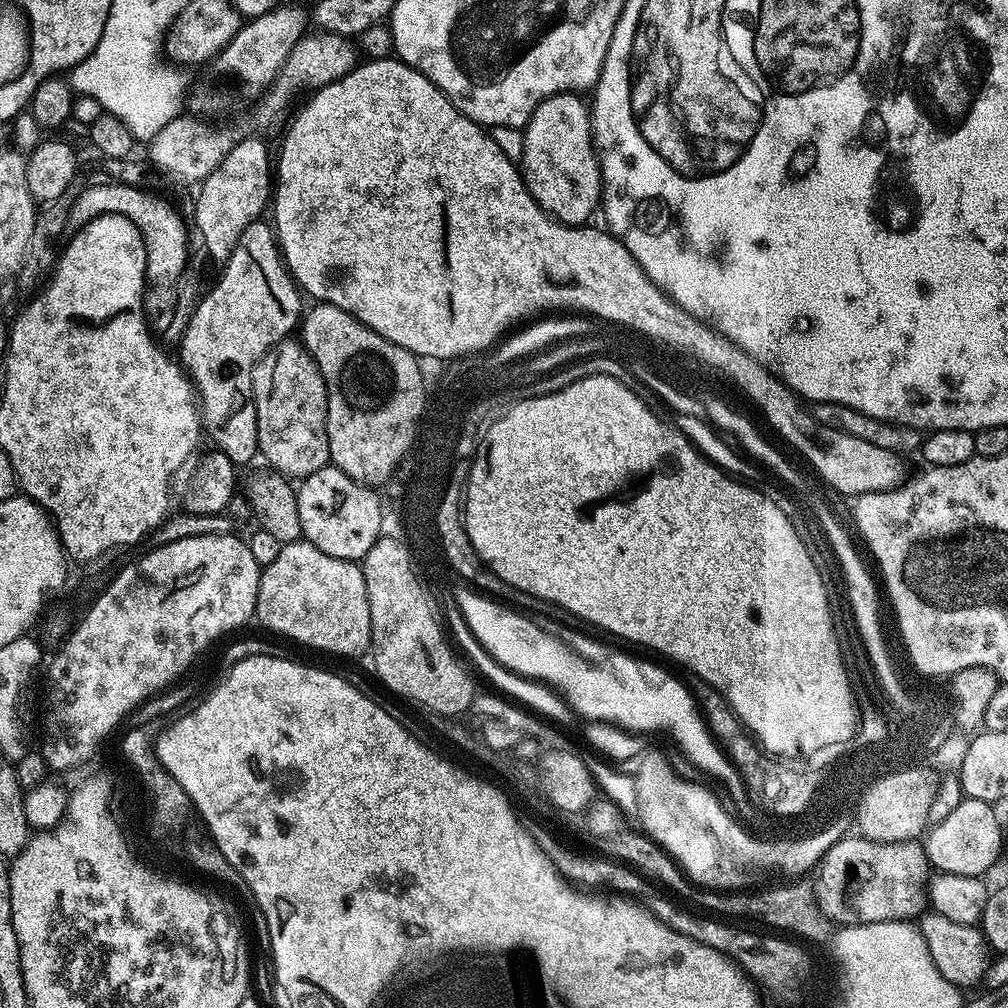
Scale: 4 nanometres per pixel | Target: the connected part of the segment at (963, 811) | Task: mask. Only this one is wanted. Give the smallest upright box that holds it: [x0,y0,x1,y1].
[926,798,1000,877]

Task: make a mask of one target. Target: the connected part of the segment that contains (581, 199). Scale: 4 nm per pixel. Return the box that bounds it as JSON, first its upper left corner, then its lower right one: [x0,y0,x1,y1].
[518,92,602,226]

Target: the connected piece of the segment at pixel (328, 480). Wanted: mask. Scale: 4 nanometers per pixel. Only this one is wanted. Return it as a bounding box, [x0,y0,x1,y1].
[296,466,381,562]

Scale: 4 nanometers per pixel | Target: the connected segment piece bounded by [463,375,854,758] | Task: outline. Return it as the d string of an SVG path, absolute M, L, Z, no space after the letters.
M606 375L582 378L580 381L574 382L573 385L558 390L557 393L546 394L544 397L532 396L526 400L513 403L507 411L497 415L487 425L486 431L479 441L477 461L470 466L466 477L466 495L463 497L463 522L474 550L480 555L480 559L486 567L498 578L504 579L510 586L517 587L518 590L524 591L528 595L536 595L538 599L546 599L548 596L552 596L552 600L560 600L560 604L568 604L568 608L576 608L576 612L584 612L584 616L589 616L591 623L599 622L608 628L616 628L616 632L624 632L624 636L632 636L633 642L641 649L653 648L654 651L661 652L666 659L673 660L674 663L681 664L684 668L689 668L687 671L691 675L702 678L702 682L706 682L714 690L722 693L728 705L736 712L737 718L755 737L760 747L764 749L765 753L771 754L773 757L788 758L784 756L789 756L789 758L795 758L799 752L812 752L812 748L820 748L820 744L828 744L828 740L844 740L844 736L848 736L848 732L852 732L852 700L848 700L848 692L854 684L852 680L848 680L847 670L840 668L844 664L844 656L840 653L840 640L836 637L835 626L832 625L832 608L828 605L828 588L824 585L819 570L816 569L817 561L806 552L806 547L802 544L802 540L798 538L798 534L795 533L794 526L788 520L787 515L782 510L778 510L778 506L763 491L755 492L754 489L747 488L746 485L732 480L736 478L701 455L699 449L684 437L679 429L671 423L664 423L654 418L650 414L650 410L627 386Z

